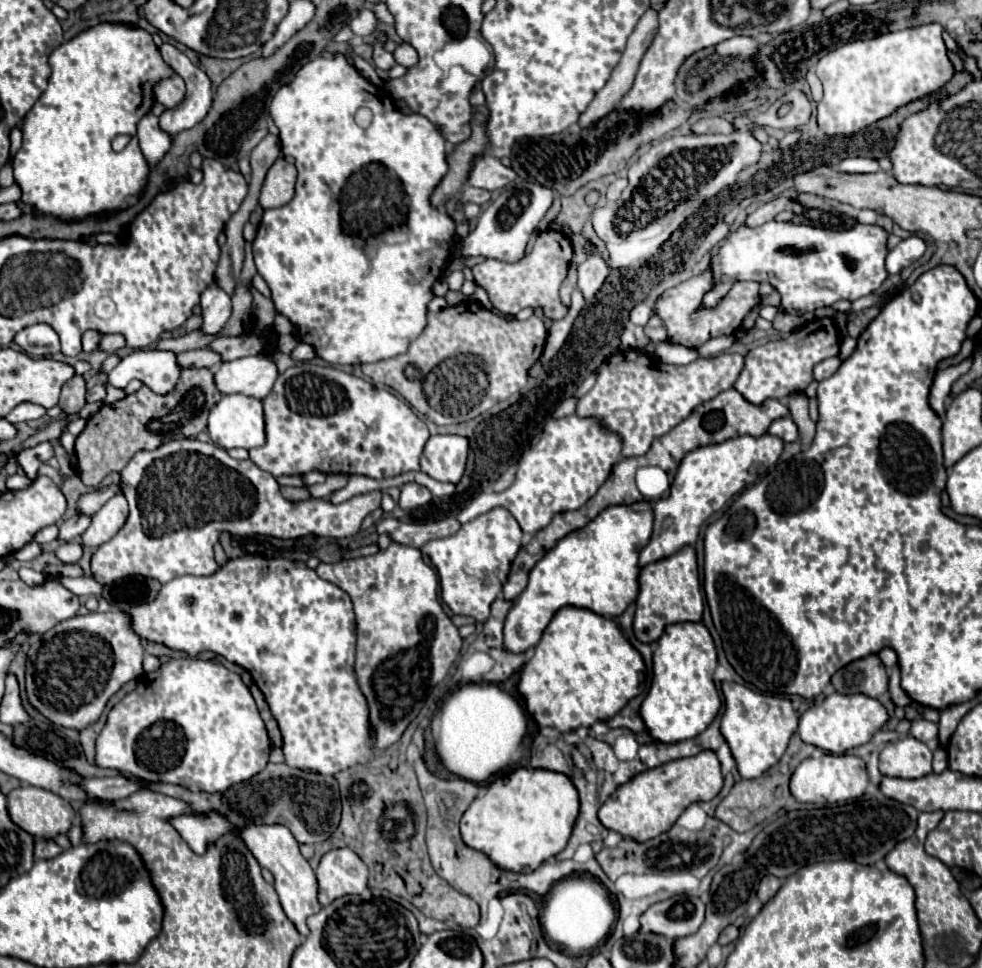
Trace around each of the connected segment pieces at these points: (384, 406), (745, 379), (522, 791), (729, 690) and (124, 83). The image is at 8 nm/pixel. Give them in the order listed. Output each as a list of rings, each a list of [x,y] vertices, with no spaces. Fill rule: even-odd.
[[[310,361],[298,363],[284,371],[272,393],[262,401],[266,415],[266,445],[250,449],[250,459],[274,477],[304,475],[308,471],[322,473],[358,473],[372,479],[396,477],[406,471],[420,469],[420,455],[430,437],[428,427],[412,409],[390,391],[376,389],[372,383],[344,373],[336,367],[316,365]]]
[[[814,319],[808,325],[796,329],[786,339],[770,341],[762,347],[752,349],[746,355],[746,367],[740,373],[734,389],[740,391],[748,401],[760,405],[762,401],[774,397],[784,399],[792,393],[804,393],[804,389],[812,383],[812,369],[816,363],[828,357],[836,357],[840,347],[840,329],[834,319]]]
[[[516,769],[496,777],[486,793],[470,803],[460,819],[462,841],[488,855],[500,869],[530,873],[566,847],[578,807],[578,793],[566,775],[546,769]]]
[[[722,683],[724,693],[724,721],[720,733],[730,745],[730,751],[738,763],[738,771],[744,779],[760,777],[766,769],[776,765],[786,751],[790,737],[798,727],[798,715],[788,697],[770,697],[748,689],[746,685]]]
[[[98,23],[80,31],[70,41],[58,45],[50,53],[48,63],[52,69],[48,87],[22,121],[22,149],[16,153],[12,163],[14,183],[22,191],[20,201],[32,207],[34,217],[50,215],[62,223],[114,215],[136,205],[150,173],[138,145],[136,125],[156,103],[154,87],[162,79],[172,77],[174,69],[164,63],[160,49],[154,45],[148,31],[122,23]],[[116,135],[130,137],[130,143],[120,153],[112,149],[112,139]]]

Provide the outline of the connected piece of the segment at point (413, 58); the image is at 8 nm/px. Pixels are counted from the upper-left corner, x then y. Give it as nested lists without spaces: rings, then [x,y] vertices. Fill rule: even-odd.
[[[402,43],[402,45],[394,51],[394,57],[396,57],[396,61],[398,61],[400,65],[404,65],[404,67],[414,67],[414,65],[418,63],[418,53],[416,53],[416,49],[414,49],[412,45],[408,45],[408,43]]]

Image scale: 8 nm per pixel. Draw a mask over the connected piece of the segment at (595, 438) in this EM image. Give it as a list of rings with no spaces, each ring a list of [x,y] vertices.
[[[566,415],[548,419],[538,439],[520,459],[516,481],[502,493],[494,493],[490,505],[506,507],[524,533],[534,535],[546,527],[556,513],[580,509],[606,481],[610,469],[622,459],[622,439],[618,433],[602,429],[598,417]]]

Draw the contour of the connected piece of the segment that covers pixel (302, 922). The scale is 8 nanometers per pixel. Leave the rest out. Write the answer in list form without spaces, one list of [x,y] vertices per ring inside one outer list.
[[[250,825],[250,827],[240,829],[240,835],[242,835],[244,843],[248,845],[248,849],[252,851],[252,855],[258,859],[258,863],[264,869],[272,871],[274,887],[276,887],[276,893],[280,897],[280,903],[282,903],[286,917],[296,925],[298,933],[306,937],[310,933],[306,919],[320,911],[320,903],[316,899],[316,895],[318,895],[316,875],[314,875],[312,867],[308,865],[308,861],[300,855],[298,841],[282,825]]]

